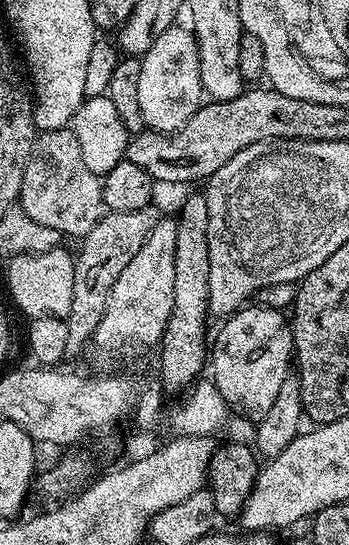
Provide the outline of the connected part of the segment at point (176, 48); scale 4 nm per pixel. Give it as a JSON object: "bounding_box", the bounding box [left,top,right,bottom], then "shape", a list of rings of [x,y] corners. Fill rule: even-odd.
{"bounding_box":[138,27,204,132],"shape":[[[180,27],[158,34],[154,44],[139,57],[138,107],[142,109],[145,129],[153,132],[176,132],[199,110],[204,96],[196,37],[187,27]]]}

